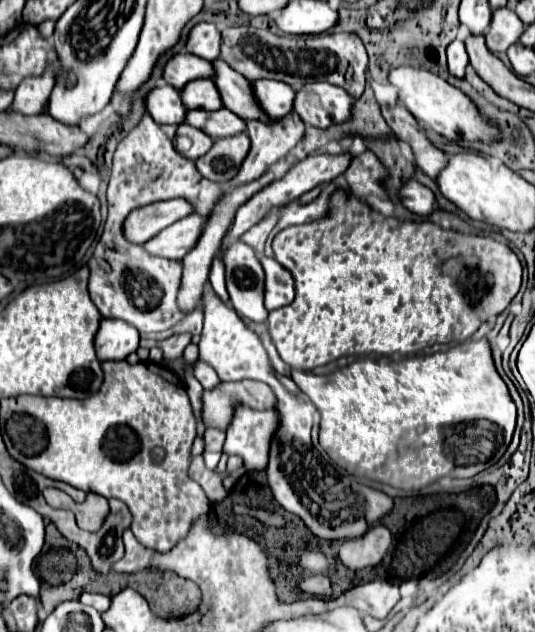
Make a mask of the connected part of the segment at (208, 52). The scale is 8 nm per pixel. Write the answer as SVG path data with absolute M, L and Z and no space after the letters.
M198 23L188 37L186 49L192 55L198 55L206 61L216 61L220 57L220 31L214 23Z

